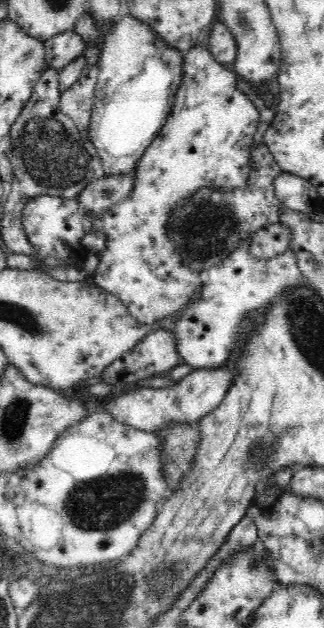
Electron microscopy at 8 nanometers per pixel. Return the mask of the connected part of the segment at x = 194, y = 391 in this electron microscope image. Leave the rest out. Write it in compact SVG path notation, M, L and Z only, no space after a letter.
M224 366L212 369L194 369L172 386L132 388L117 394L114 402L109 395L109 398L102 402L103 408L115 421L138 430L158 433L166 426L198 423L199 420L202 420L202 416L216 410L216 407L224 400L228 387L233 383L232 378L234 375Z

